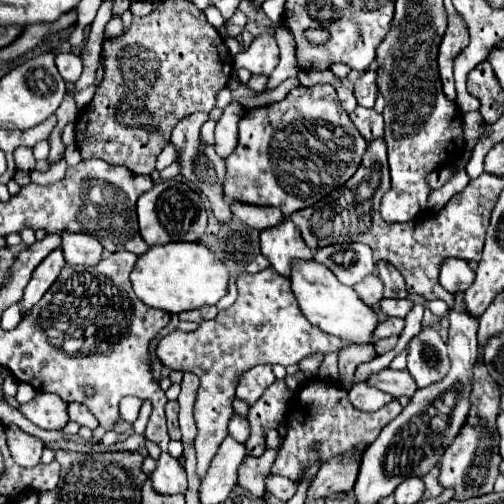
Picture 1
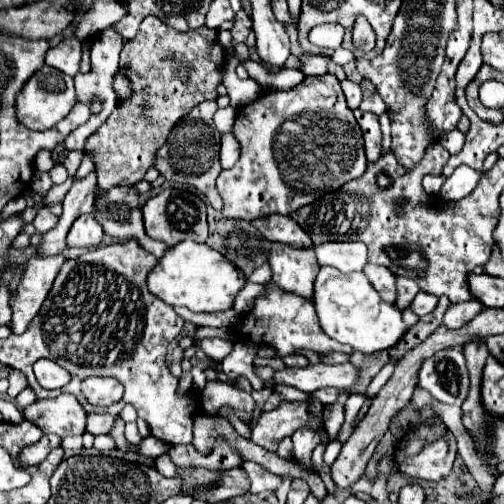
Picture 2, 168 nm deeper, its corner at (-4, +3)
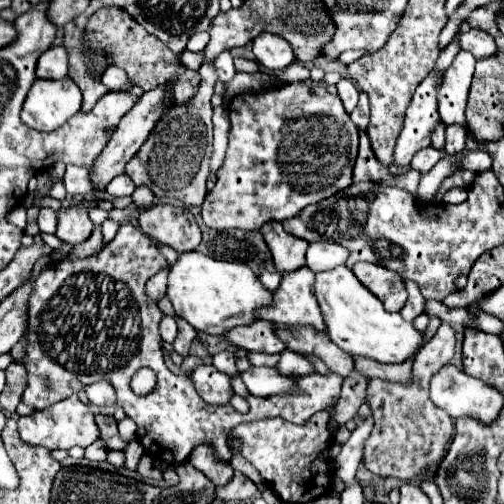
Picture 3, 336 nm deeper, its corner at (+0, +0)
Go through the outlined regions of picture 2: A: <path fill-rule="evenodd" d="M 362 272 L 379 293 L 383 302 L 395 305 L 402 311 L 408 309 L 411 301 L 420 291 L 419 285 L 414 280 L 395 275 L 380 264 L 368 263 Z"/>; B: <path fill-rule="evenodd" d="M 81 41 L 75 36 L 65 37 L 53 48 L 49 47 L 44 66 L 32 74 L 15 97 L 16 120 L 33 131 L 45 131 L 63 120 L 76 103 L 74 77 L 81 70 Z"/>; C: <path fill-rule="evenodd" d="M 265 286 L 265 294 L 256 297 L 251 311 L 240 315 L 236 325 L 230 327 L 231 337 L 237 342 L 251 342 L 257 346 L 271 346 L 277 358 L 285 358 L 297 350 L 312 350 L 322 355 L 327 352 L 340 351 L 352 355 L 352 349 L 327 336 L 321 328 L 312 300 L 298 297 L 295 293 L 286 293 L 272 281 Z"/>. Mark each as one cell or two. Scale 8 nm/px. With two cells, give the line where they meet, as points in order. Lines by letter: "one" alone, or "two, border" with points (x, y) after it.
A: two, border (396, 275), (395, 290), (394, 304)
B: two, border (44, 64), (52, 65), (73, 77)
C: one

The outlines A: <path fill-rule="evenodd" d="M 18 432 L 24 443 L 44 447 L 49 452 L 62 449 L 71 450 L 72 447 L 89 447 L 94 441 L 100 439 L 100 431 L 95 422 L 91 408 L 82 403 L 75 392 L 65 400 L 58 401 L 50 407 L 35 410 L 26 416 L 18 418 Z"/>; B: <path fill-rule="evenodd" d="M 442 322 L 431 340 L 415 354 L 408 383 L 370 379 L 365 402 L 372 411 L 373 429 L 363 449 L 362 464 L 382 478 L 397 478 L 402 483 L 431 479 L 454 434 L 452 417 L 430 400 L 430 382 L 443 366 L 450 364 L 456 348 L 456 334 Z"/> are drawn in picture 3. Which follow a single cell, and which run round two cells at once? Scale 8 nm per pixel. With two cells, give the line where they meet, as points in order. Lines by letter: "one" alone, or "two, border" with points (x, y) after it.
A: one
B: one

